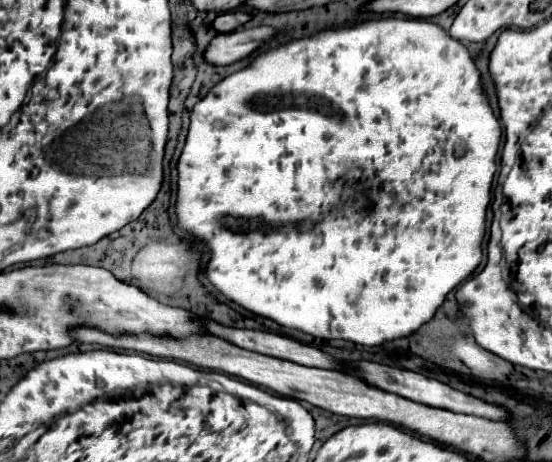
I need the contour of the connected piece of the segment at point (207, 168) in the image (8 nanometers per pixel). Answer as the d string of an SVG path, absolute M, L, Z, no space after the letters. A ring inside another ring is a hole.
M385 17L367 19L349 27L331 27L261 53L245 69L221 79L193 107L187 139L177 161L177 227L185 231L193 243L207 247L209 261L205 263L203 275L219 293L245 311L271 319L281 327L299 329L317 339L345 339L365 347L379 347L387 341L409 337L421 325L431 321L447 295L479 267L483 259L481 243L485 237L485 213L491 201L499 141L501 125L489 105L479 69L467 47L449 37L437 23ZM457 145L465 147L461 157L455 157ZM371 179L374 186L371 191L364 194L354 190L353 187L359 187L355 184L363 181L361 187L365 191ZM319 199L320 205L333 202L335 210L323 207L323 211L319 211ZM355 202L360 208L350 206Z

